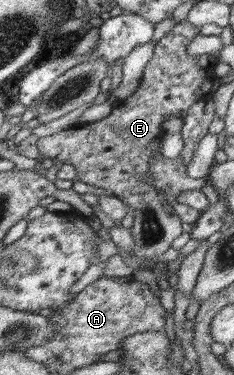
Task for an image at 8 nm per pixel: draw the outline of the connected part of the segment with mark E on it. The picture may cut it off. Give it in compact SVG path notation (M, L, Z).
M181 21L180 23L177 23L163 38L161 38L155 46L155 50L153 50L153 58L147 62L147 65L145 66L145 69L142 73L141 83L139 83L139 88L135 90L135 93L131 95L131 97L127 99L121 99L119 101L116 101L113 110L109 114L108 117L104 118L103 120L99 120L98 122L91 122L91 123L83 123L81 125L76 125L69 130L63 130L62 132L59 132L58 134L53 134L53 136L45 136L45 138L38 138L37 142L37 148L38 153L40 154L39 157L42 158L51 158L54 162L62 162L62 164L70 164L71 166L75 167L75 170L77 170L77 180L81 180L85 182L85 184L91 185L93 187L102 188L103 190L108 190L111 192L111 194L119 200L121 200L125 205L129 206L131 210L133 210L134 213L134 223L133 226L131 226L131 234L134 238L133 242L133 248L131 248L130 254L124 252L124 257L130 261L131 263L134 262L140 262L141 258L144 258L145 260L153 260L152 258L155 258L155 256L159 256L160 254L163 254L164 252L167 252L169 248L171 248L171 242L177 238L180 234L183 234L183 226L181 225L181 219L175 214L175 212L172 210L168 210L163 206L162 201L158 197L158 190L155 190L155 187L151 187L147 185L146 182L144 182L144 178L148 175L148 170L150 167L150 162L154 161L156 159L156 156L158 155L157 152L159 152L162 142L163 142L163 122L167 120L168 118L179 118L181 122L183 122L183 118L185 118L185 114L191 110L193 105L196 105L199 100L205 100L205 99L199 99L195 98L195 90L199 88L199 84L203 82L203 80L209 80L213 74L207 74L207 68L203 70L203 68L199 68L197 64L195 64L195 58L193 58L193 55L189 55L187 53L187 46L189 46L189 42L193 40L194 36L197 36L197 34L200 33L200 28L197 28L196 26L193 26L189 21Z

